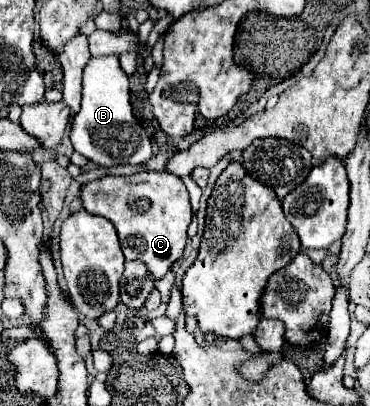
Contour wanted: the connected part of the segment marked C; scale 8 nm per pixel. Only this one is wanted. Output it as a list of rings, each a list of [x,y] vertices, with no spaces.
[[[142,171],[132,175],[108,175],[80,189],[82,207],[92,215],[102,215],[114,223],[126,259],[142,259],[156,279],[182,255],[186,229],[192,219],[188,189],[170,171]]]

